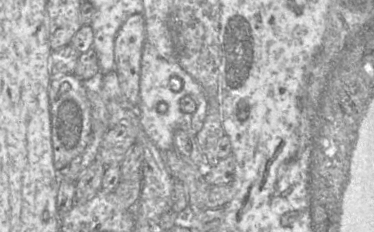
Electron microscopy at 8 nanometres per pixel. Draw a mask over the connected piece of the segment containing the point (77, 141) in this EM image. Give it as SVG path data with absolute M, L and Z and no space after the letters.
M71 73L54 76L49 84L53 163L58 172L65 170L69 163L83 152L90 140L92 132L91 107L83 81Z

